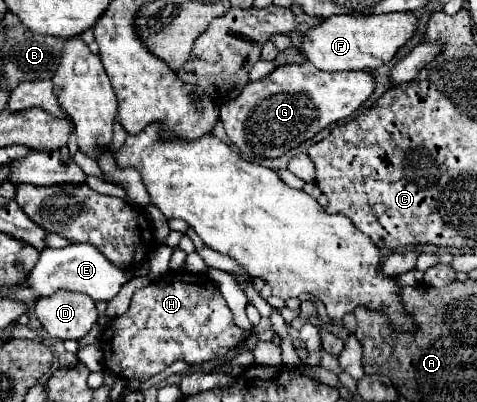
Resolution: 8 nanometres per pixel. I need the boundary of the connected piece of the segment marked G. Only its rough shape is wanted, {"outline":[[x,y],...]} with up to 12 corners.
{"outline":[[309,61],[247,83],[219,117],[241,155],[275,159],[353,115],[369,71]]}

